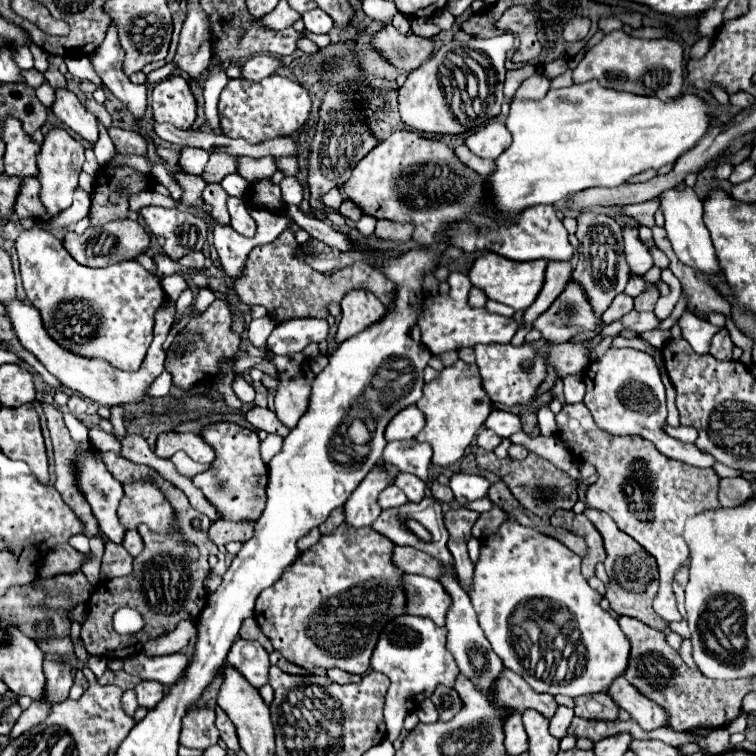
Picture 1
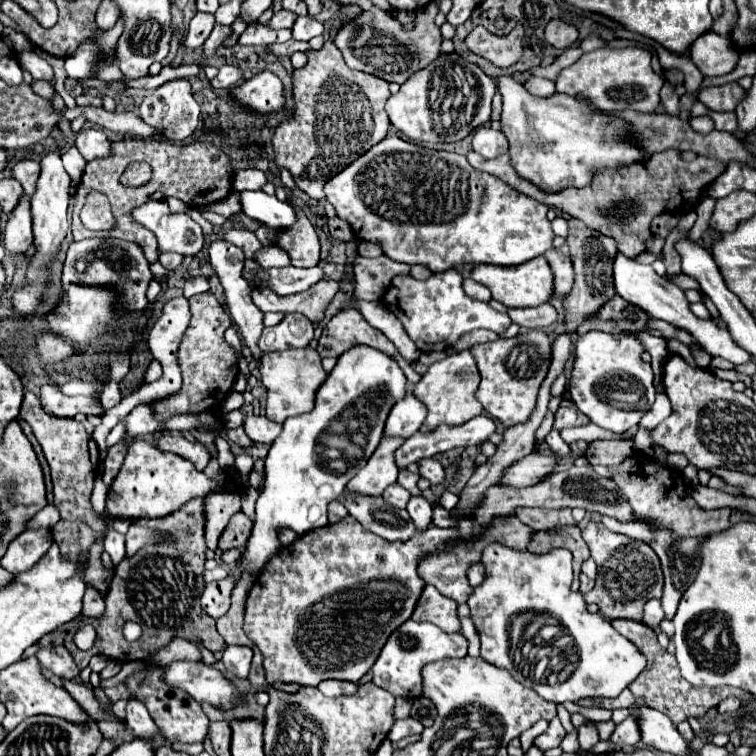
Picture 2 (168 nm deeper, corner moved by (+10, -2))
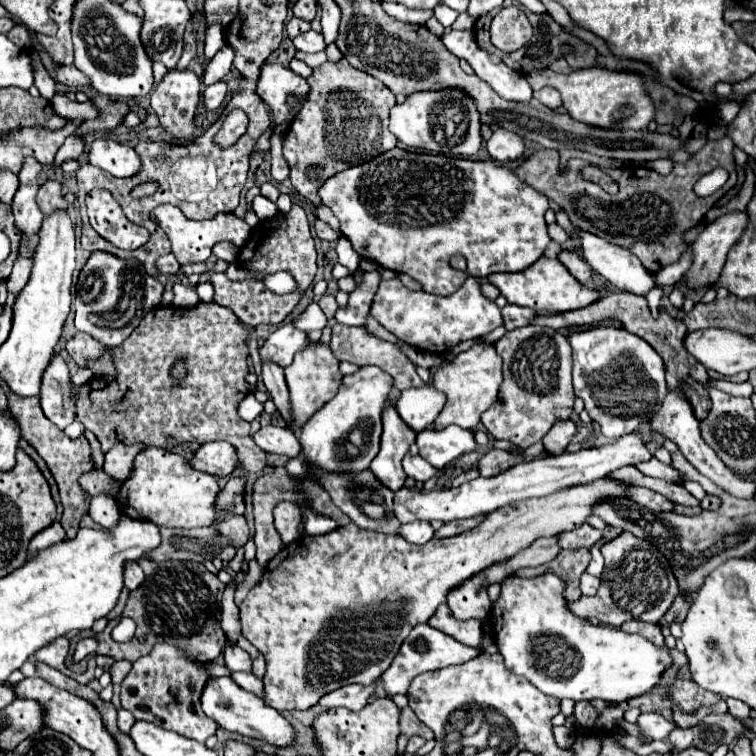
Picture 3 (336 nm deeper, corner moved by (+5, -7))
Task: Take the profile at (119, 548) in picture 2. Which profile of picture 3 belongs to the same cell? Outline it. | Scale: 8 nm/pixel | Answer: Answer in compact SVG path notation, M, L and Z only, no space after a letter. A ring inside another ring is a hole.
M127 561L125 567L123 567L123 581L125 581L125 587L131 591L135 587L139 587L139 583L143 583L145 575L141 571L141 567L135 563L135 561Z

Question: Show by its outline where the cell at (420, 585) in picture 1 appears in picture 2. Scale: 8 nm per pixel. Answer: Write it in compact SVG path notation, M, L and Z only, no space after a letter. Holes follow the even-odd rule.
M426 586L418 606L412 614L412 620L416 622L432 622L440 626L444 632L460 632L460 620L458 620L458 604L450 598L444 598L434 586Z

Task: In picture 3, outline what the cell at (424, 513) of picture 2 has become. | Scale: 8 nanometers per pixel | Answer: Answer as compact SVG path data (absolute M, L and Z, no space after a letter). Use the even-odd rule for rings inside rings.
M413 521L403 525L403 531L399 531L399 535L403 535L409 543L423 545L429 539L433 539L433 527L429 521Z

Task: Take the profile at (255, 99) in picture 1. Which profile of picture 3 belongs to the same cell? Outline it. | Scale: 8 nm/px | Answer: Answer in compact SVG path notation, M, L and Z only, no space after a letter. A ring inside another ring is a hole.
M269 63L261 67L257 95L269 103L274 114L275 125L293 121L295 115L301 110L307 91L309 91L307 81L299 77L297 73L293 73L291 69L281 67L281 65L269 65ZM289 93L295 93L299 97L299 107L295 111L287 104Z

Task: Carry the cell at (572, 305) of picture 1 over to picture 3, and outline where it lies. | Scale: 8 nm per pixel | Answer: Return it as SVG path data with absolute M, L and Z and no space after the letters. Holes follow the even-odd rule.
M509 303L503 307L501 313L503 313L503 319L505 319L505 327L509 331L525 327L525 325L531 325L533 319L535 319L535 315L537 315L533 309L525 309L525 307L509 305Z

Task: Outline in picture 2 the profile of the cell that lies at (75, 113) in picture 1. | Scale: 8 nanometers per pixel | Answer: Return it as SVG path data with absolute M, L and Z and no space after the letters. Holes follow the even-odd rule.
M94 128L80 130L76 134L76 146L78 146L78 150L86 162L112 154L112 150L110 150L112 142L108 140L104 130L94 130Z

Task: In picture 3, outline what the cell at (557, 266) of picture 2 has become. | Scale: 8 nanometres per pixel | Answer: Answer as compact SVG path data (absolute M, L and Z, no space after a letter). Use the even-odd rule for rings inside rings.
M563 249L557 259L567 267L567 271L569 271L579 283L587 285L587 283L591 281L591 267L587 267L587 263L585 263L575 251Z

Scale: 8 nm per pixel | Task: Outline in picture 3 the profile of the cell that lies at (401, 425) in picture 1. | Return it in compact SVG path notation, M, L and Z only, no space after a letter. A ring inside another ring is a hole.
M425 385L421 389L405 389L401 391L395 409L399 417L415 431L423 431L433 425L435 417L445 405L445 395L435 391L431 385Z

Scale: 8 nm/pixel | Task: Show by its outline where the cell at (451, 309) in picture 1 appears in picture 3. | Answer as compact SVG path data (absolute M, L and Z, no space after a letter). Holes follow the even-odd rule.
M467 277L463 287L447 297L427 291L411 291L399 279L381 281L371 305L371 315L395 337L435 355L453 349L465 339L487 335L503 325L499 307L481 295L479 281L475 277Z

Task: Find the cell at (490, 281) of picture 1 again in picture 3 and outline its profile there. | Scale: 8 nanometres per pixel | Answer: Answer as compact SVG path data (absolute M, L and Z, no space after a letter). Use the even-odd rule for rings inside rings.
M547 257L537 259L525 271L495 273L495 275L489 275L487 279L489 279L489 283L493 283L501 291L501 295L507 299L507 303L513 303L513 305L519 305L519 307L529 307L533 311L563 313L563 311L587 307L587 305L591 305L593 301L597 301L601 297L599 291L577 283L575 277L557 259L547 259Z

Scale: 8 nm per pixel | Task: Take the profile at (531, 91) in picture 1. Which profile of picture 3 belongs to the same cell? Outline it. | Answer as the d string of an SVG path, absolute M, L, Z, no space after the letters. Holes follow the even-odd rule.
M543 87L543 89L539 89L539 91L535 93L535 97L537 97L543 105L547 105L549 109L559 109L559 107L561 107L561 95L559 95L559 91L557 91L555 87Z

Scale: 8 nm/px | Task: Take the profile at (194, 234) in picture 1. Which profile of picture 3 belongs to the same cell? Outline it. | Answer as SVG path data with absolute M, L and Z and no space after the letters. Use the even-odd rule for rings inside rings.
M159 205L153 213L151 219L167 233L169 241L171 241L171 249L173 255L177 257L177 261L181 265L189 265L189 263L201 263L207 261L211 257L211 247L219 241L231 241L237 243L237 247L245 247L247 239L251 235L251 227L243 221L237 219L233 213L219 213L213 219L207 221L191 221L183 215L183 211L179 211L179 207L175 205Z

